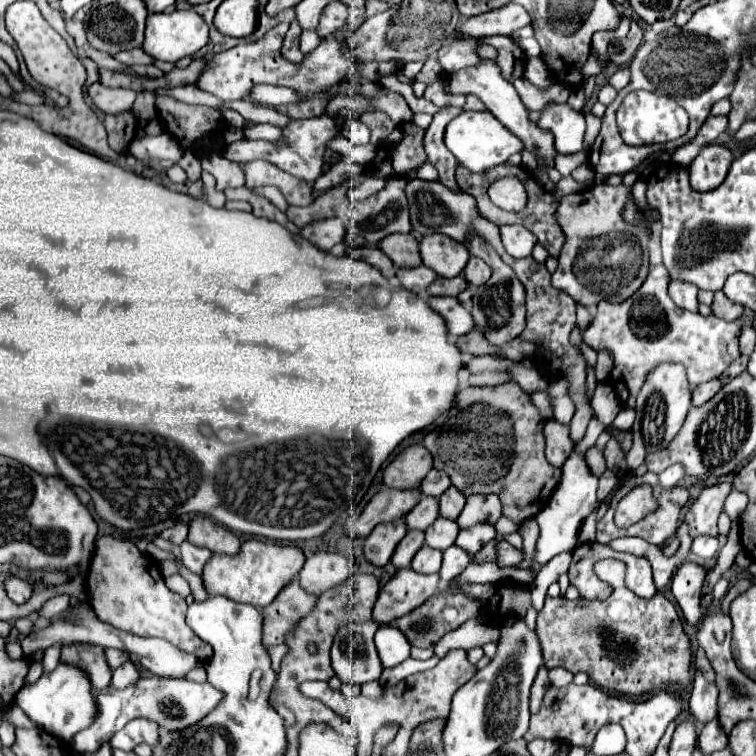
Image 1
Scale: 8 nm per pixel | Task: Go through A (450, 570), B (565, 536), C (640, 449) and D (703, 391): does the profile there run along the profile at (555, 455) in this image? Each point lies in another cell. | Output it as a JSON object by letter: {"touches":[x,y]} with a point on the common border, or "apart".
{"A":"apart","B":{"touches":[566,458]},"C":"apart","D":"apart"}

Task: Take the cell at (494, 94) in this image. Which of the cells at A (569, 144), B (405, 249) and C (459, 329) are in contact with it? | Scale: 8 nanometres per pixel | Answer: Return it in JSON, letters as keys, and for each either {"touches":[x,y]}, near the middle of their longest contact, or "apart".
{"A":{"touches":[550,133]},"B":"apart","C":"apart"}

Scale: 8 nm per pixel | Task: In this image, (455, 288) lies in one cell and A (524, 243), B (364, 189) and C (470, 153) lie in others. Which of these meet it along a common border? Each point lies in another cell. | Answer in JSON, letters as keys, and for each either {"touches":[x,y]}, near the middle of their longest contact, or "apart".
{"A":"apart","B":"apart","C":"apart"}

